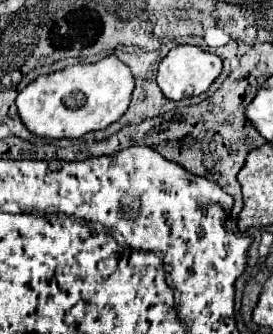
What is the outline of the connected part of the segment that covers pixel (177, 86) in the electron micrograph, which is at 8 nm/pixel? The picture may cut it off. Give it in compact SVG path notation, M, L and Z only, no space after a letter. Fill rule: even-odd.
M175 46L159 64L157 70L157 84L163 90L163 94L169 100L183 100L189 96L199 96L209 90L209 86L215 82L215 78L221 72L221 58L211 52L203 52L197 46Z

